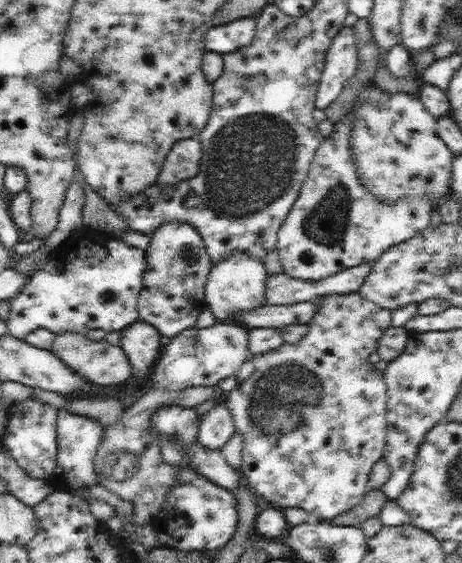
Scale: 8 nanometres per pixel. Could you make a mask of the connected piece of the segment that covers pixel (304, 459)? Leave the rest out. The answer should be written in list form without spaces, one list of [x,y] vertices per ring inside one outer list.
[[[359,293],[351,294],[330,294],[320,297],[318,301],[318,312],[314,314],[312,321],[308,323],[308,333],[297,343],[283,343],[278,349],[268,353],[253,355],[244,361],[236,373],[236,387],[223,395],[227,408],[231,411],[235,431],[243,437],[242,463],[238,468],[246,481],[246,484],[271,506],[280,506],[280,509],[296,507],[304,509],[311,517],[322,517],[332,519],[342,513],[350,511],[354,505],[361,502],[367,492],[366,486],[369,482],[369,475],[372,466],[383,457],[386,447],[387,424],[387,385],[381,371],[370,363],[368,356],[377,351],[379,339],[391,326],[392,310],[381,309]]]

